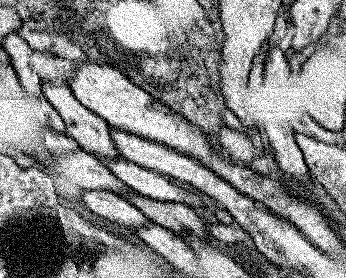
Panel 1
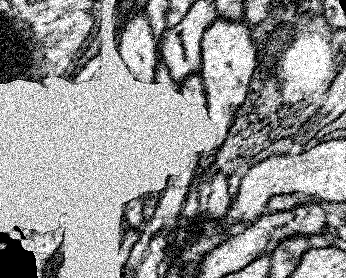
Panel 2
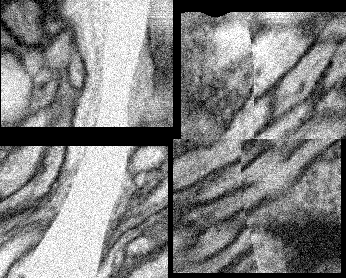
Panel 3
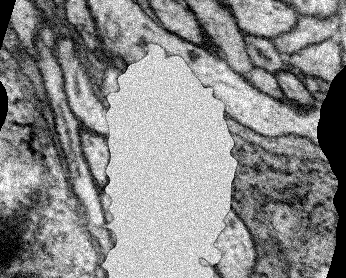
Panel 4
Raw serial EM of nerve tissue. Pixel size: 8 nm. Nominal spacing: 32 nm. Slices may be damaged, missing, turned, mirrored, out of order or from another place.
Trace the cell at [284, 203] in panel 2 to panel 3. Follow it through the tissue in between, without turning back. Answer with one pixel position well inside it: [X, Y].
[76, 73]

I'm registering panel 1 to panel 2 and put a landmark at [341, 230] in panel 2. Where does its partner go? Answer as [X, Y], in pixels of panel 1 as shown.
[294, 43]

